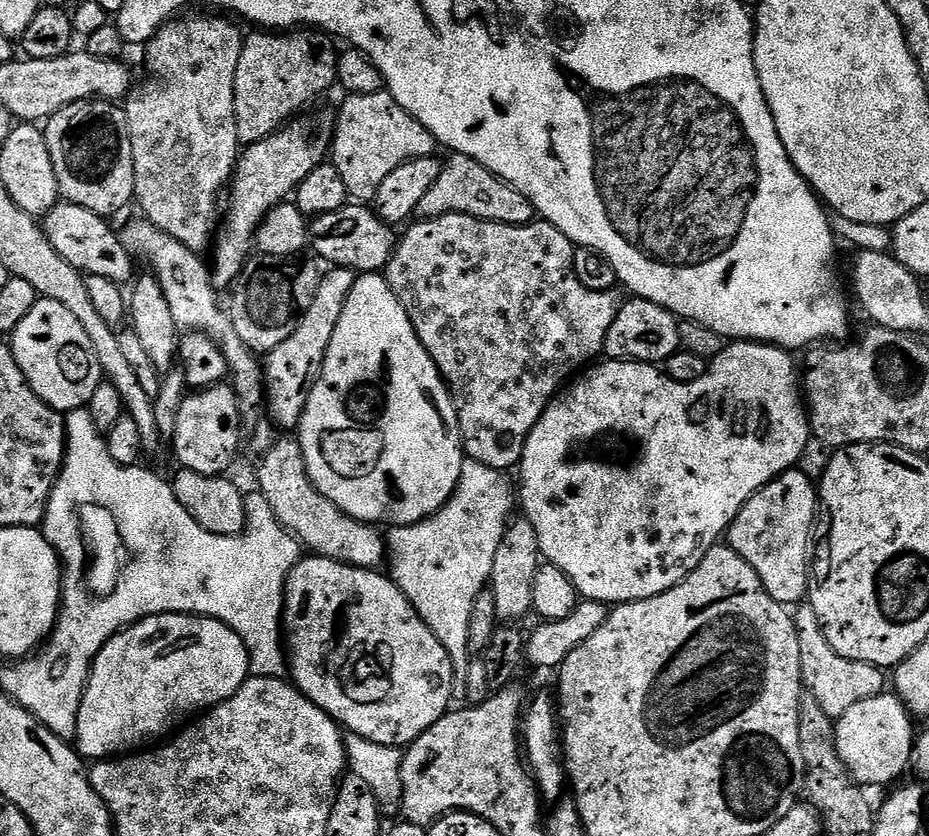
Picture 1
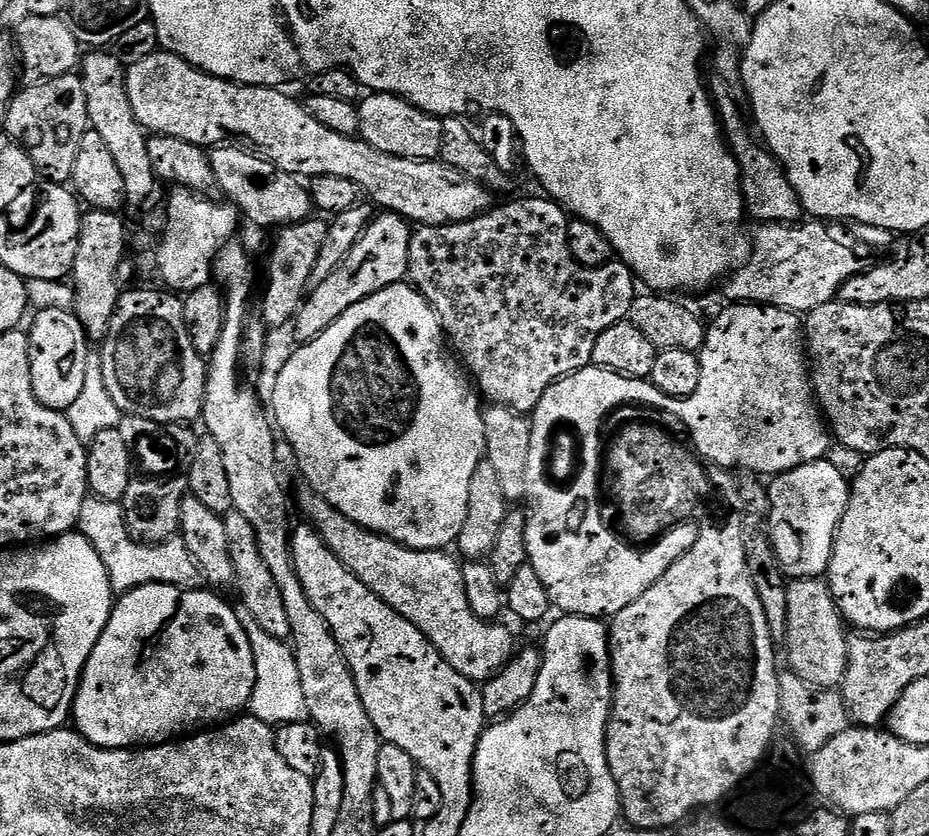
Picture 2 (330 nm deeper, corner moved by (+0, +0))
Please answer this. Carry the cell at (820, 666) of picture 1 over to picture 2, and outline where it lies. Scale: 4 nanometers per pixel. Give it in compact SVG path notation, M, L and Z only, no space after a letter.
M820 578L792 580L788 584L786 599L789 618L782 644L784 648L788 647L787 667L815 690L839 689L848 665L849 637L844 636L845 625L832 600L832 591Z

